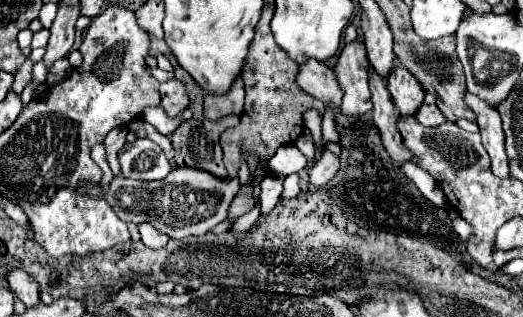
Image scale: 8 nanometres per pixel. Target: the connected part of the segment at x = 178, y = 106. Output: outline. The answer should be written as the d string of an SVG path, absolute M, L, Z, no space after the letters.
M168 80L168 82L162 82L160 84L160 96L162 96L162 104L164 104L164 110L170 118L176 118L180 116L188 104L190 104L190 98L186 94L186 88L180 80Z

